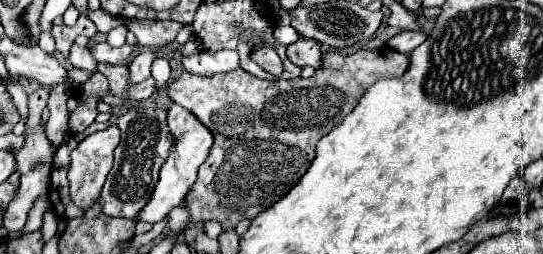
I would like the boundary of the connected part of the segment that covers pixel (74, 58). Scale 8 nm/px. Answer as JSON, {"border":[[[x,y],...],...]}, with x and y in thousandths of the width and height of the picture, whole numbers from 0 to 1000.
{"border":[[[131,177],[131,209],[127,209],[127,240],[134,264],[142,272],[160,272],[160,280],[179,280],[179,248],[168,232],[160,185],[145,185],[145,177]]]}

